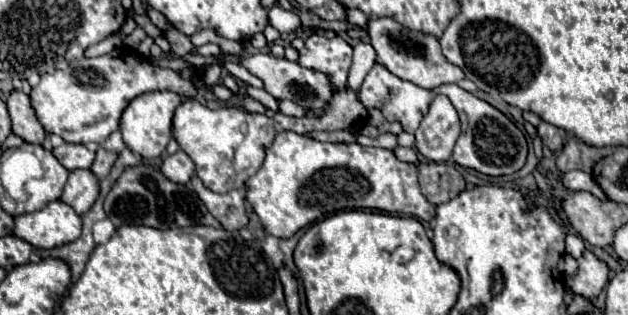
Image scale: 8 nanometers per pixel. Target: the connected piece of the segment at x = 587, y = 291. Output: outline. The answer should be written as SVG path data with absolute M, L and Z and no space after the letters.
M585 251L579 259L579 269L575 275L567 277L565 285L575 295L585 295L585 299L595 299L603 291L609 281L609 269L603 261L599 261L591 251Z

